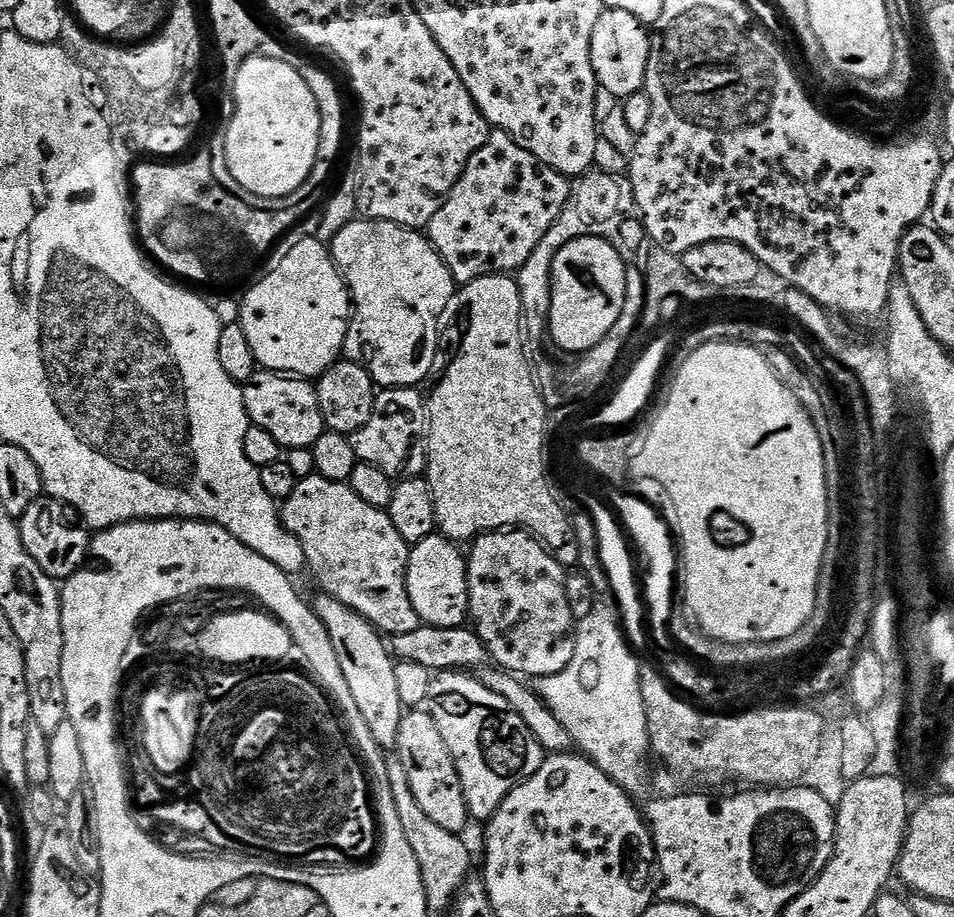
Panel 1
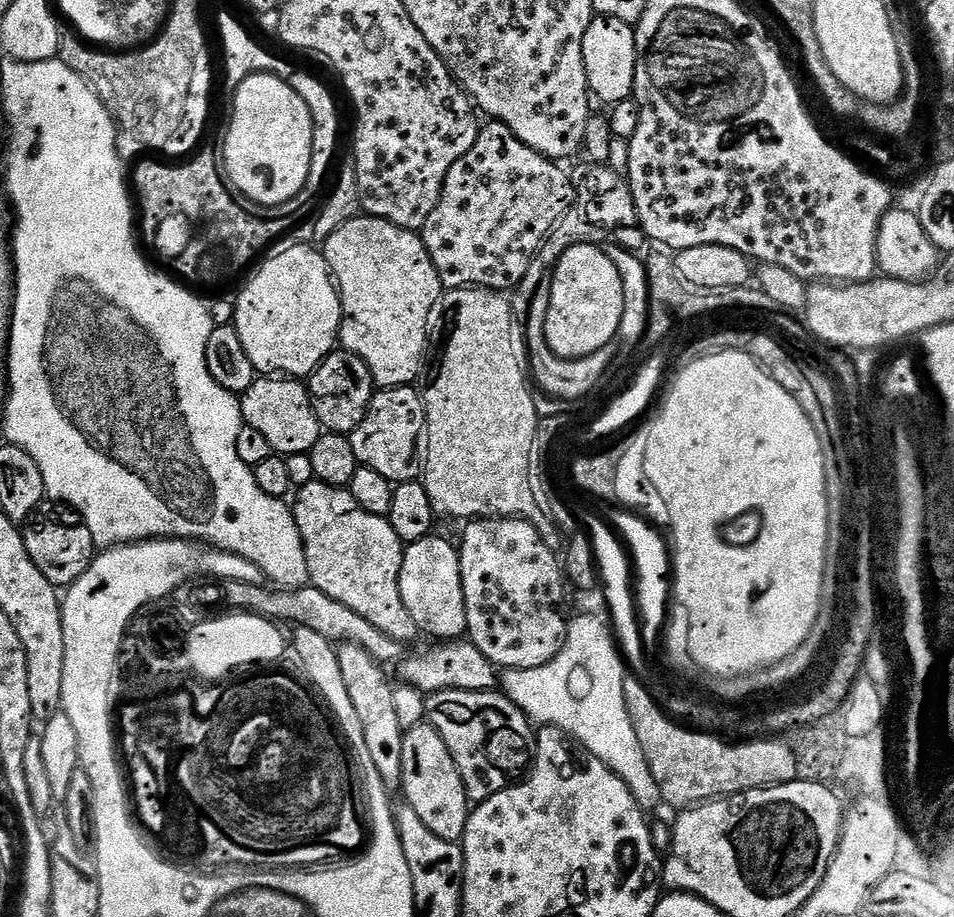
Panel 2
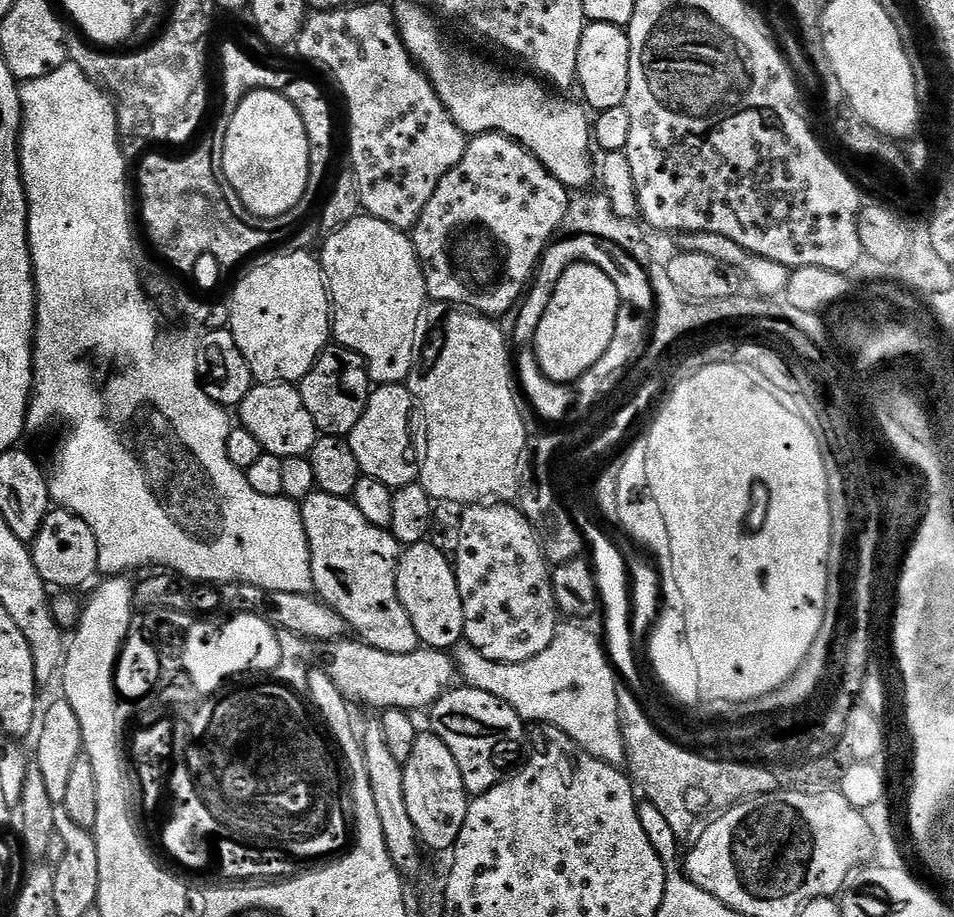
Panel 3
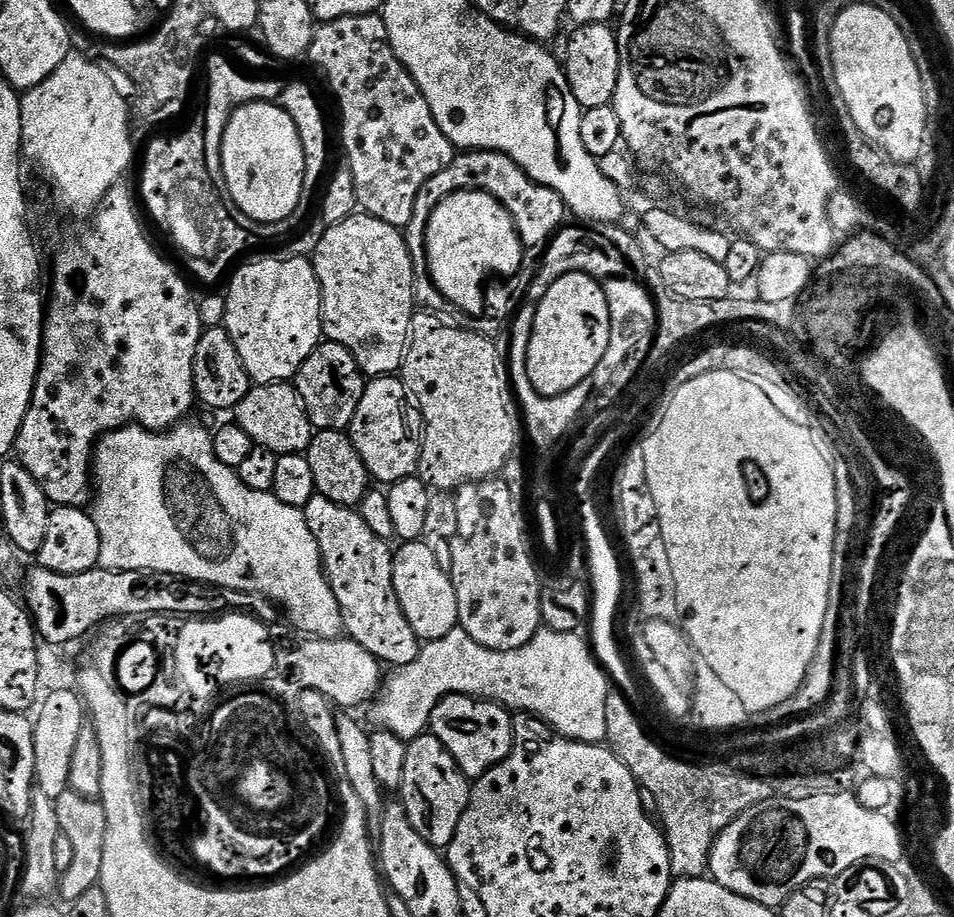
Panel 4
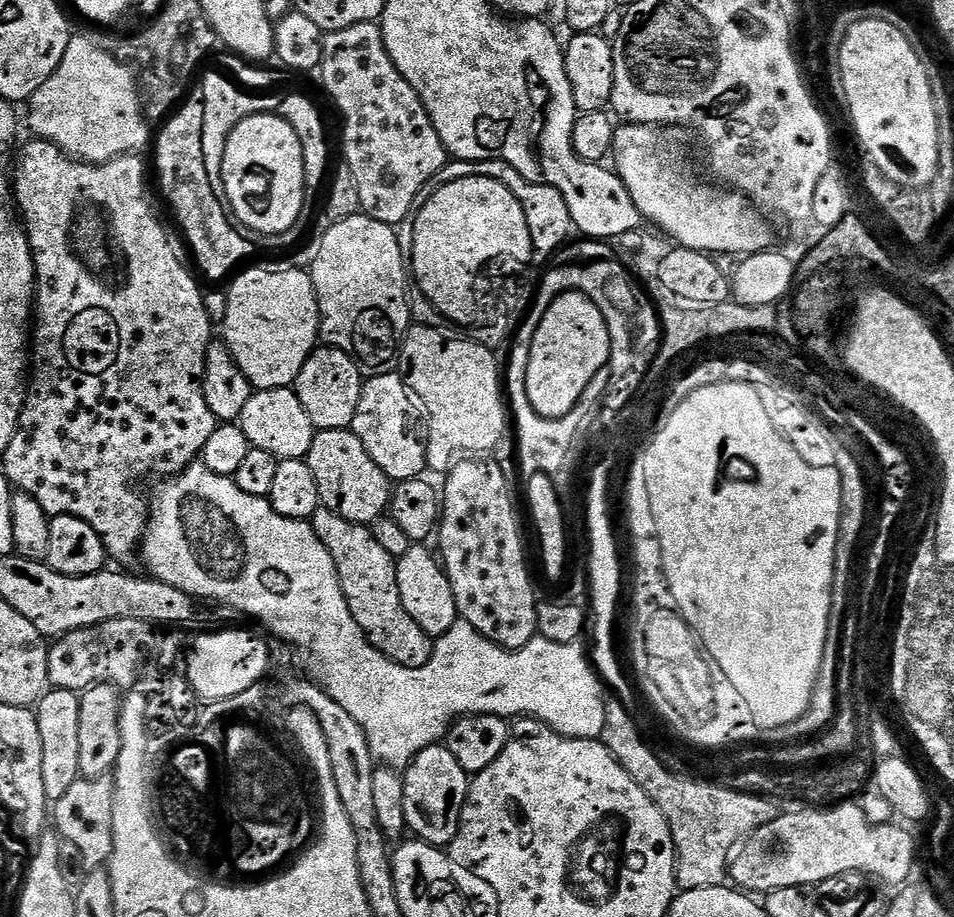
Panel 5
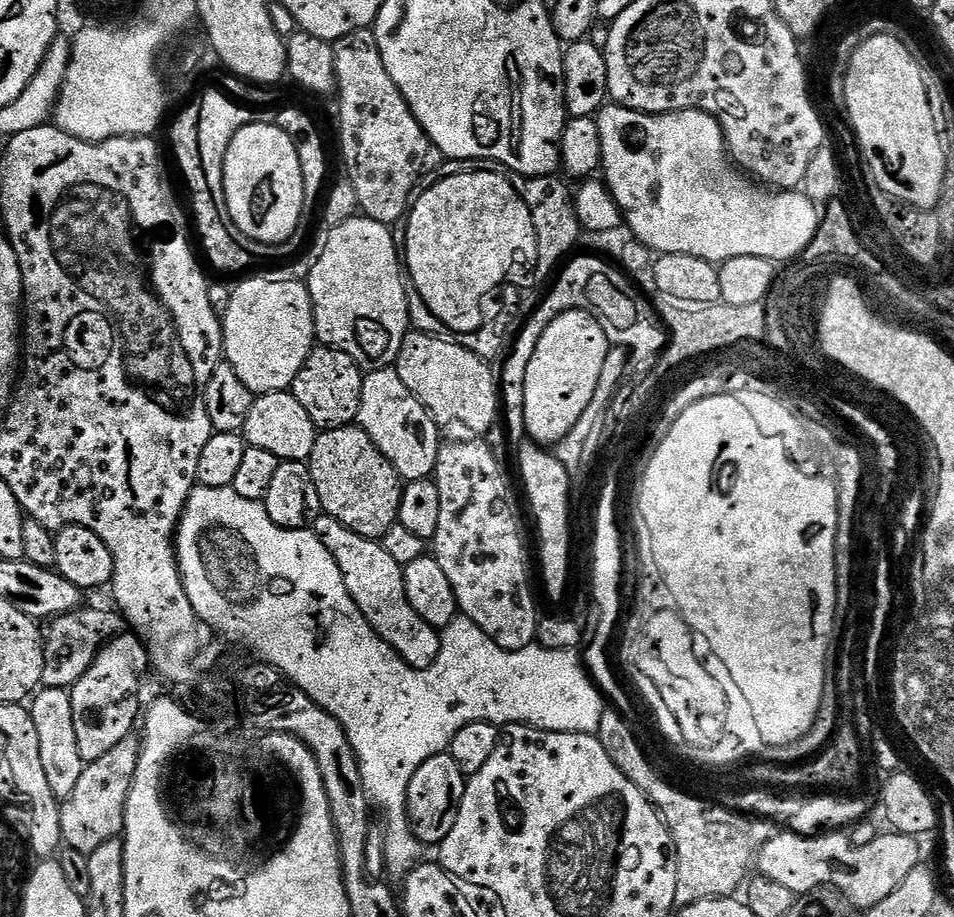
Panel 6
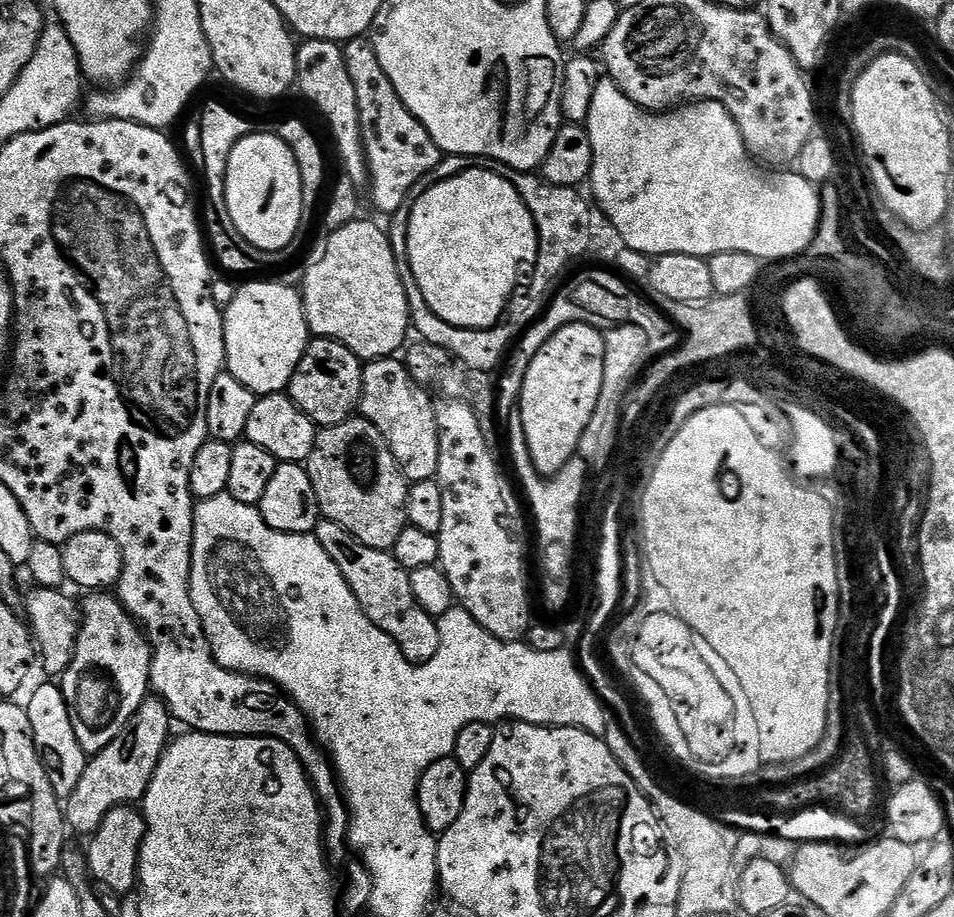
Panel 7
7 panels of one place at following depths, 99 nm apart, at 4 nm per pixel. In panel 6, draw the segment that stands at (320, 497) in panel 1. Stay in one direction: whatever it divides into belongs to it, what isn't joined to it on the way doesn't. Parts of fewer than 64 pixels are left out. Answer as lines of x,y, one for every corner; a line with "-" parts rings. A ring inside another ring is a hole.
321,514
316,519
314,531
322,546
330,550
334,562
338,562
338,570
342,570
350,598
354,598
358,610
362,610
366,622
370,622
376,634
411,668
429,668
440,653
441,633
432,628
430,622
418,618
418,610
410,606
410,598
406,598
406,582
401,564
394,562
394,558
382,550
379,540
354,534
354,530
342,526
342,522
329,516

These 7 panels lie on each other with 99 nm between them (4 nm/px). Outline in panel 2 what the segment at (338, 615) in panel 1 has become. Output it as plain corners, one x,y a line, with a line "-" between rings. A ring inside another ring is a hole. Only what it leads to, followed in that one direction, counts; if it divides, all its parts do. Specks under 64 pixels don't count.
344,642
338,648
342,682
346,682
346,690
350,690
350,698
354,701
354,710
362,721
362,734
366,734
366,746
370,746
370,758
378,766
384,779
384,785
390,790
401,787
402,778
402,746
406,729
398,722
398,709
394,706
393,685
388,684
385,669
362,646

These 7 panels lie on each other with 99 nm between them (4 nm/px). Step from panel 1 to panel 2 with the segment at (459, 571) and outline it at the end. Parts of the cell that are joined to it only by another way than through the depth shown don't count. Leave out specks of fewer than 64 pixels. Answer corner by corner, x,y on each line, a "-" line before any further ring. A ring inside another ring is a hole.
433,534
422,538
418,542
407,545
404,549
404,557
402,558
402,574
400,575
400,589
402,590
402,602
406,602
406,610
410,610
410,618
414,618
417,629
421,633
424,632
428,636
433,636
436,642
455,642
465,635
468,631
466,626
466,602
464,601
464,595
462,594
462,574
460,573
460,553
457,545
452,544
448,540
443,540
439,534

